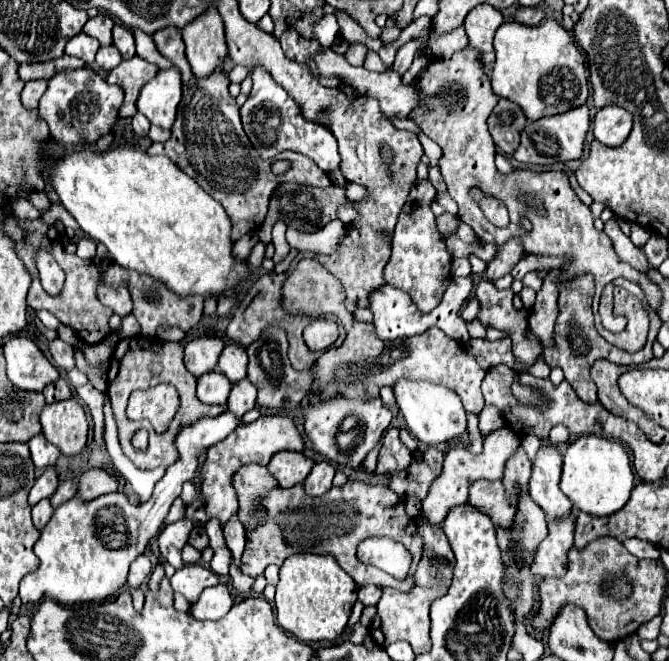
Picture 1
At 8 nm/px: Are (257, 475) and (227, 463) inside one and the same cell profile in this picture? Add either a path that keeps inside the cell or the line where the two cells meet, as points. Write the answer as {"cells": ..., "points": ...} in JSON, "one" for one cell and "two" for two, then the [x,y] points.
{"cells":"two","points":[[237,514],[239,503],[237,493],[232,485],[233,474],[245,464],[257,463],[266,466]]}

